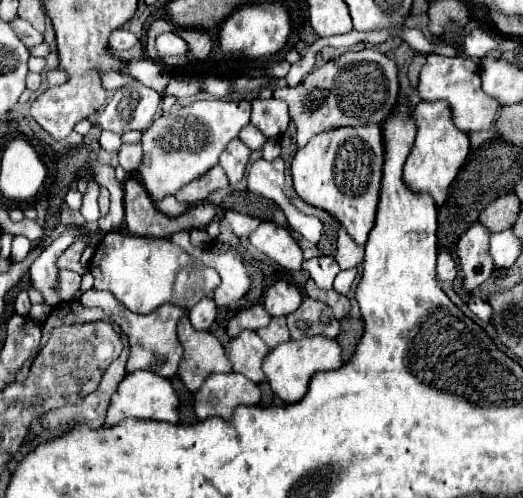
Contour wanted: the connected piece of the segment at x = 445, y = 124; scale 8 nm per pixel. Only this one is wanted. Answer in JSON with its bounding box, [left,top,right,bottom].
[403,102,469,206]

